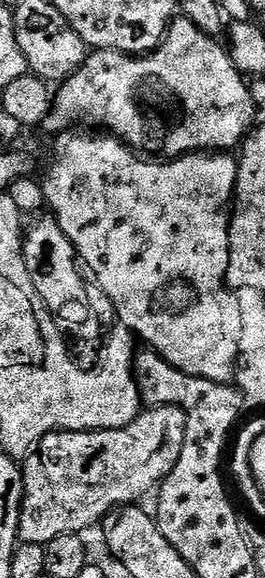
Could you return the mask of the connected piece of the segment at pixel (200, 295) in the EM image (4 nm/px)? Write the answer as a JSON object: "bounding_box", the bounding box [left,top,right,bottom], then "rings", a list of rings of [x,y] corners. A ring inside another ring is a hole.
{"bounding_box":[42,132,242,383],"rings":[[[60,132],[55,135],[56,143],[52,146],[52,163],[48,166],[48,175],[42,178],[42,185],[44,188],[44,200],[47,209],[50,211],[51,217],[56,219],[56,223],[62,228],[62,232],[66,232],[66,236],[70,240],[70,244],[76,249],[79,261],[86,267],[88,265],[87,273],[93,274],[96,277],[96,282],[100,285],[100,290],[106,297],[112,301],[112,306],[116,309],[119,325],[124,326],[132,331],[133,335],[141,343],[147,344],[151,349],[155,350],[160,357],[170,363],[174,368],[178,368],[182,372],[186,372],[190,376],[198,376],[205,378],[211,382],[226,382],[231,383],[234,375],[238,370],[238,363],[240,362],[240,341],[242,340],[242,311],[240,310],[240,300],[235,293],[228,291],[228,265],[234,262],[232,253],[230,252],[230,232],[228,231],[228,224],[230,221],[229,210],[234,202],[234,195],[236,192],[236,167],[238,165],[237,159],[228,152],[197,152],[194,154],[183,154],[180,158],[170,158],[167,160],[149,160],[147,157],[141,156],[137,151],[133,150],[131,146],[124,145],[119,138],[107,132],[92,132],[96,134],[72,134],[76,132]]]}

